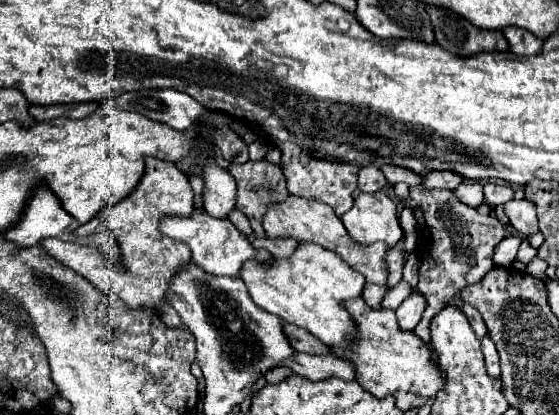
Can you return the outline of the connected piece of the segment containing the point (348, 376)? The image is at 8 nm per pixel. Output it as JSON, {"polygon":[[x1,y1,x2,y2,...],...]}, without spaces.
{"polygon":[[295,353,289,359,285,359,281,365,289,367,293,373,311,381,321,381,321,379,331,379,331,377,353,381,353,367,349,367,349,361,341,361,333,355]]}

